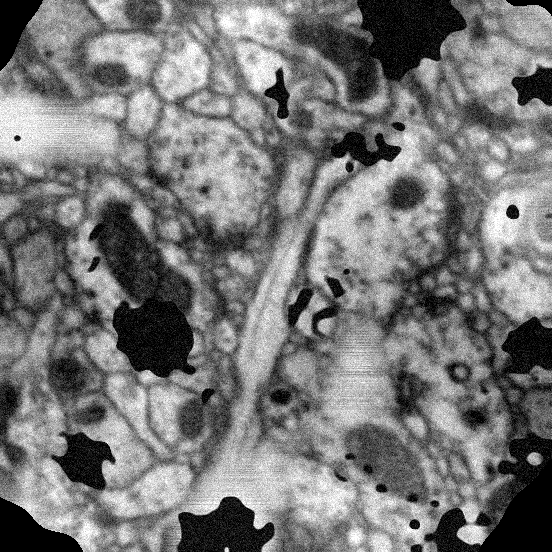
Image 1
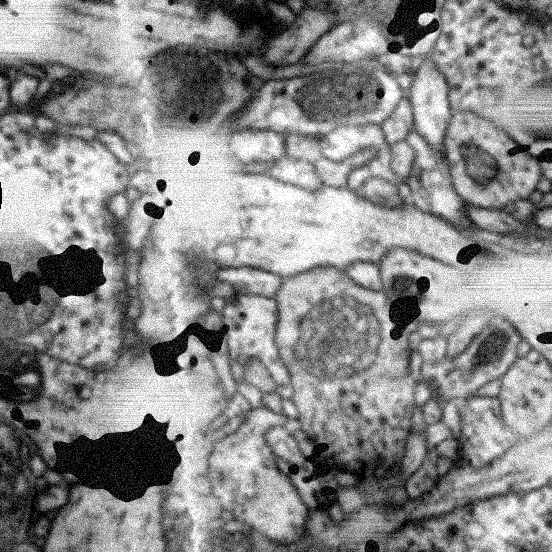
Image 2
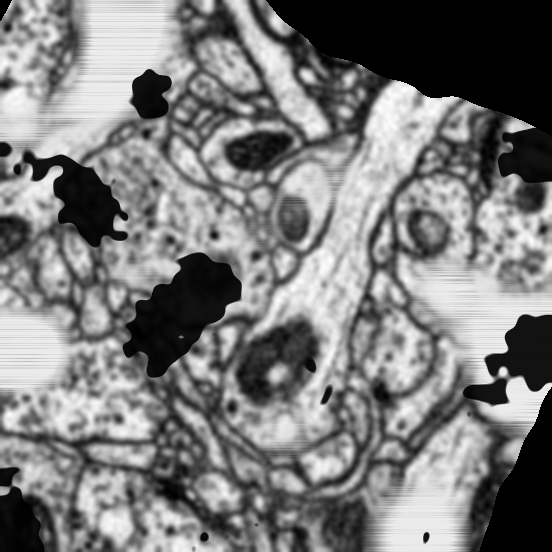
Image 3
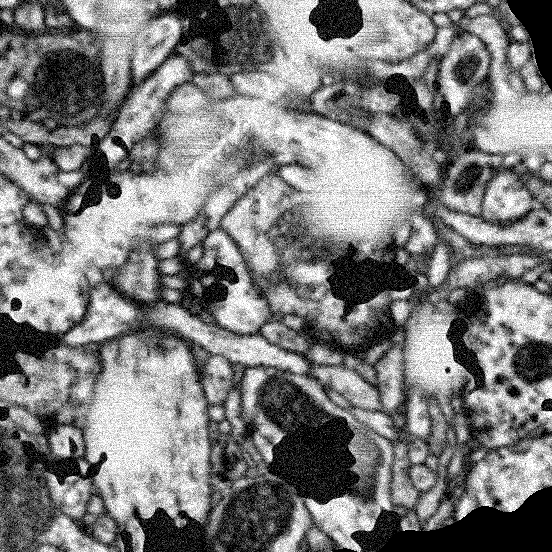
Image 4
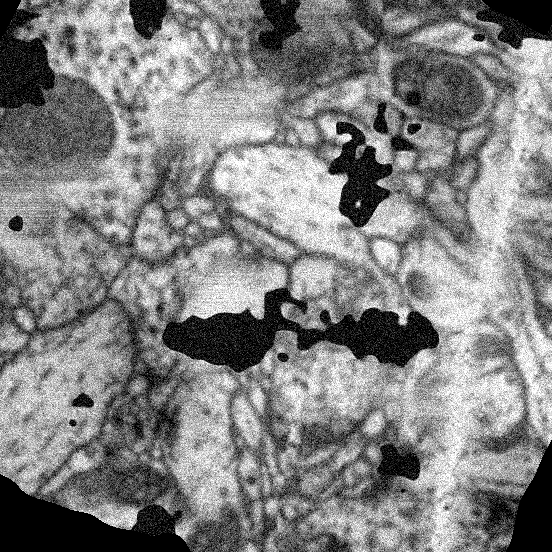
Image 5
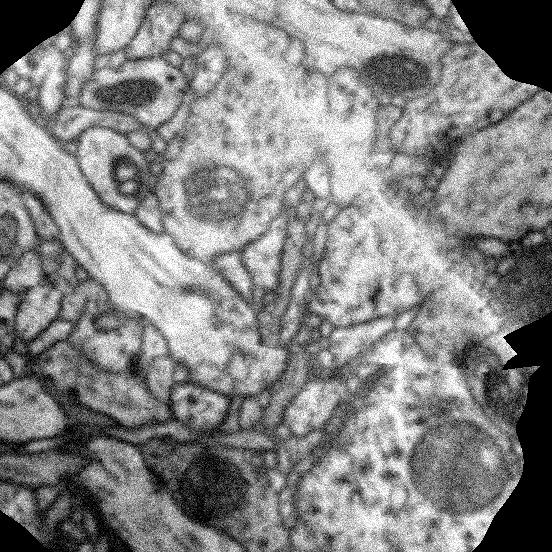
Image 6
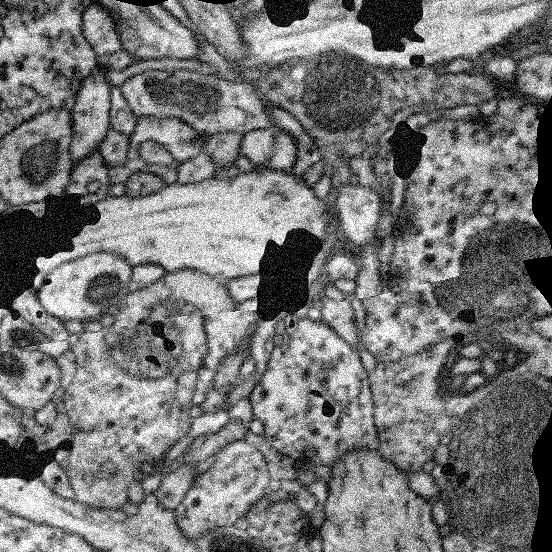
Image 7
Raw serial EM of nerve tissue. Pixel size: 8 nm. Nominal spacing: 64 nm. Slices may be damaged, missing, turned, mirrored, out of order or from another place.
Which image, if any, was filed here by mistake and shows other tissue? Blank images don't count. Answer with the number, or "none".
1

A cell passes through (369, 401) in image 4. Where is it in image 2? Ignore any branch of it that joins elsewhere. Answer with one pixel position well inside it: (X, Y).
(280, 442)

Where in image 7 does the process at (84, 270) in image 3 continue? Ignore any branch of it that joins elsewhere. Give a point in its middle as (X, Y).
(173, 488)

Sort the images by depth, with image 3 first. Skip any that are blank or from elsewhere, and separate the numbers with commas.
3, 6, 7, 2, 5, 4

